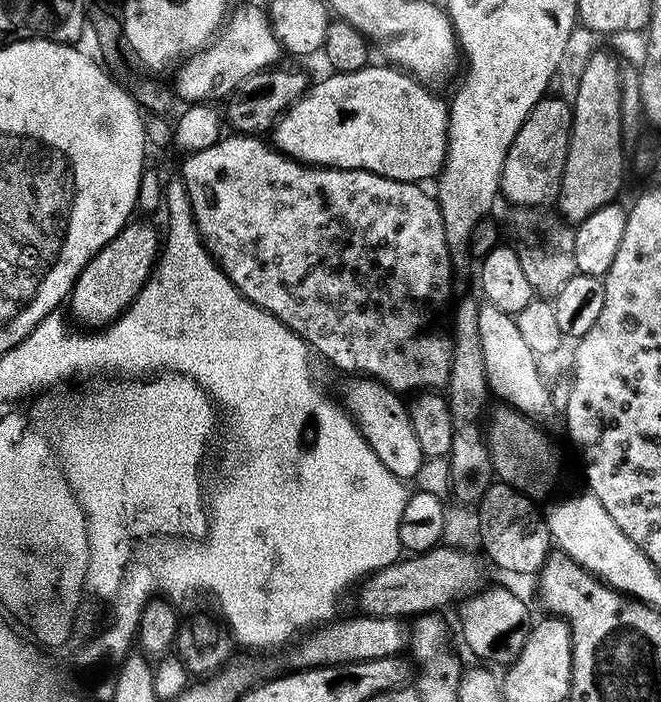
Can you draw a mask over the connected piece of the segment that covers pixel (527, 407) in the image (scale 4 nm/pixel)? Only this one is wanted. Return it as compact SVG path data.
M487 302L481 303L476 312L474 325L477 328L478 342L481 344L482 362L485 363L485 378L488 380L488 391L509 408L515 408L521 416L553 415L552 393L549 385L540 378L536 366L538 357L526 346L522 334L518 331L516 317L513 313L503 312Z

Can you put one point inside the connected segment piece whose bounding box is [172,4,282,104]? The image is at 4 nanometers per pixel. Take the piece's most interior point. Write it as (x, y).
(246, 43)

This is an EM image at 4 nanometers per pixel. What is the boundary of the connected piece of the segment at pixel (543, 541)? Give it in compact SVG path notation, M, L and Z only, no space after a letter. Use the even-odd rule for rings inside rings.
M493 482L478 501L478 515L478 540L484 543L493 565L525 578L531 577L531 572L539 573L550 555L550 537L543 515L529 497L510 484Z

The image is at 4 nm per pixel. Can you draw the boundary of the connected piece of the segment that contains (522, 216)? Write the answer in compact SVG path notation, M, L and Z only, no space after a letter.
M519 208L513 213L510 218L512 244L525 271L526 280L539 299L554 300L566 282L577 273L575 231L555 211L546 208Z

